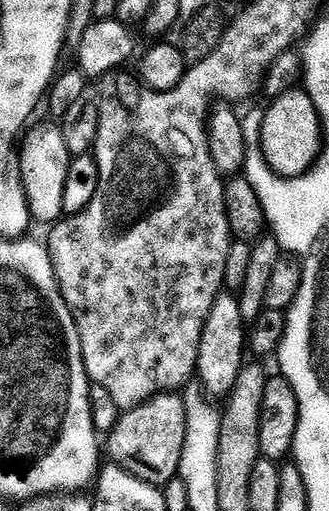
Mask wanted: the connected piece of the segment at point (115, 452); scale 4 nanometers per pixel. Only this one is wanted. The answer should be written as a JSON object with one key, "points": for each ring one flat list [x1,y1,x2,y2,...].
{"points":[[164,393,148,399,142,407,124,411,118,417,119,424,112,426,109,433,115,436,115,443,106,440,105,455,112,464,124,469,133,478,140,479,155,489,163,489,167,482,177,475,180,456,185,446,185,416,182,411,182,394]]}

